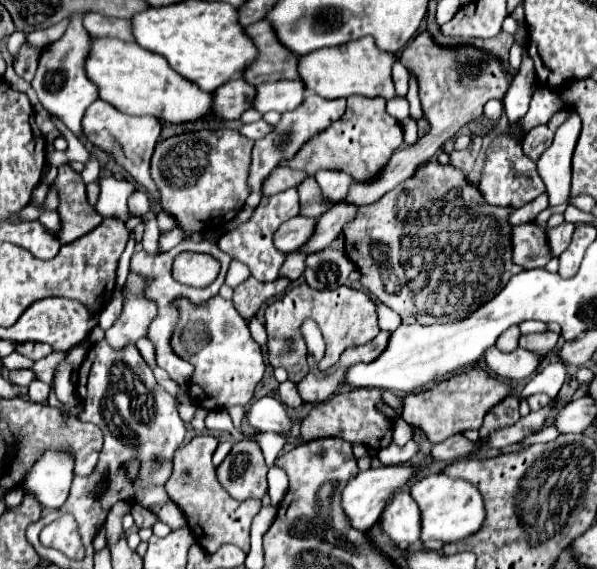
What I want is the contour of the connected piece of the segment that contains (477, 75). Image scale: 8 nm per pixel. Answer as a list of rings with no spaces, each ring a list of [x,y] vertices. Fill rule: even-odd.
[[[427,31],[417,35],[403,49],[399,61],[419,77],[419,97],[431,129],[415,145],[397,149],[387,161],[387,165],[377,173],[377,177],[373,177],[371,181],[351,183],[345,201],[355,207],[363,207],[379,201],[385,193],[395,189],[399,183],[413,177],[417,167],[429,161],[447,139],[451,139],[461,127],[469,125],[471,121],[479,121],[483,117],[483,105],[489,99],[503,99],[509,89],[507,73],[503,71],[501,61],[475,47],[443,49],[433,41],[433,37]]]

